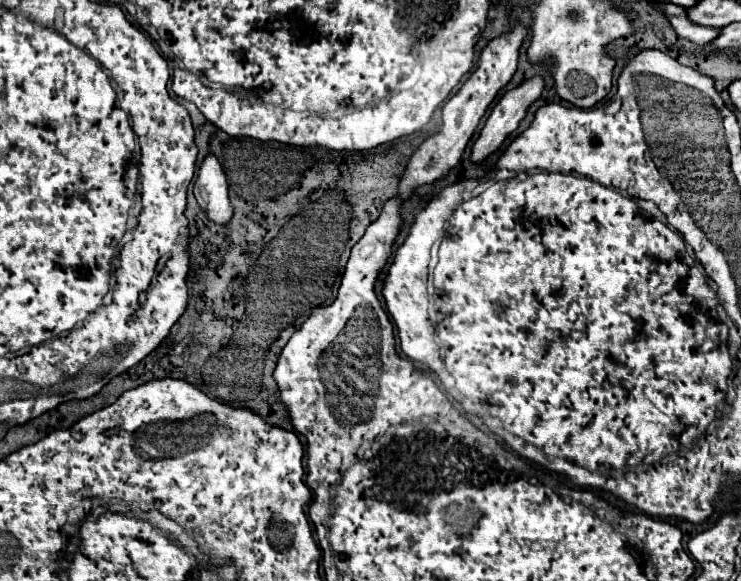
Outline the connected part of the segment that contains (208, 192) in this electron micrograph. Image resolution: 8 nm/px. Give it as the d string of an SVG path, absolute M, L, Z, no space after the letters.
M214 154L204 156L198 178L194 184L194 196L206 210L208 218L218 224L228 224L232 216L232 204L228 200L228 184L222 166Z

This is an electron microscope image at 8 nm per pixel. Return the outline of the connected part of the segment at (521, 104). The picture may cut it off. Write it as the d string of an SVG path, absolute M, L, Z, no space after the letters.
M532 76L518 84L516 88L502 94L502 98L492 108L478 140L472 146L472 162L482 162L488 154L498 150L508 134L512 134L526 114L526 108L540 98L544 88L542 76Z

